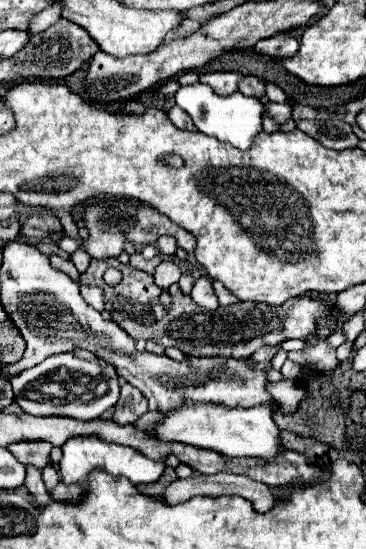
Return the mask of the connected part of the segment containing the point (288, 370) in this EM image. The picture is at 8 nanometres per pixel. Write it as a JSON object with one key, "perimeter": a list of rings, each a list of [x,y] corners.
{"perimeter":[[[287,359],[281,368],[284,379],[296,379],[302,371],[301,366]]]}

